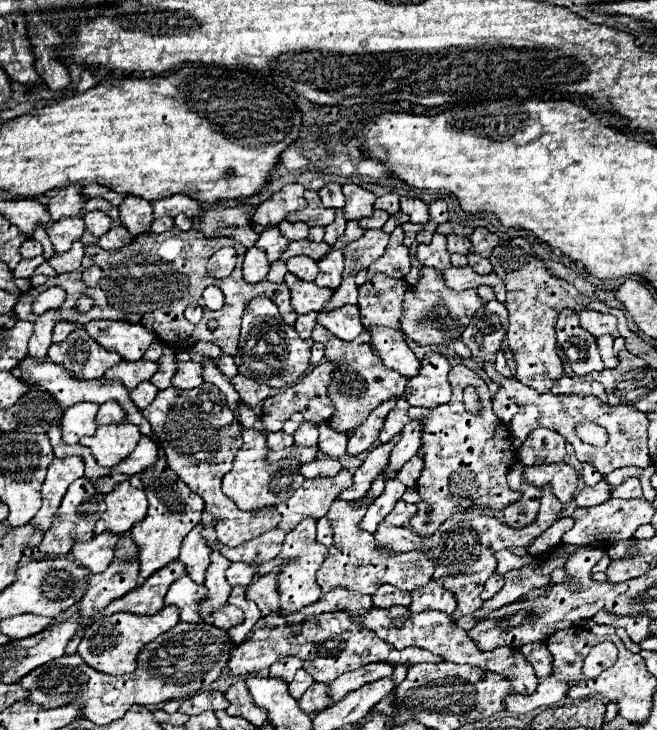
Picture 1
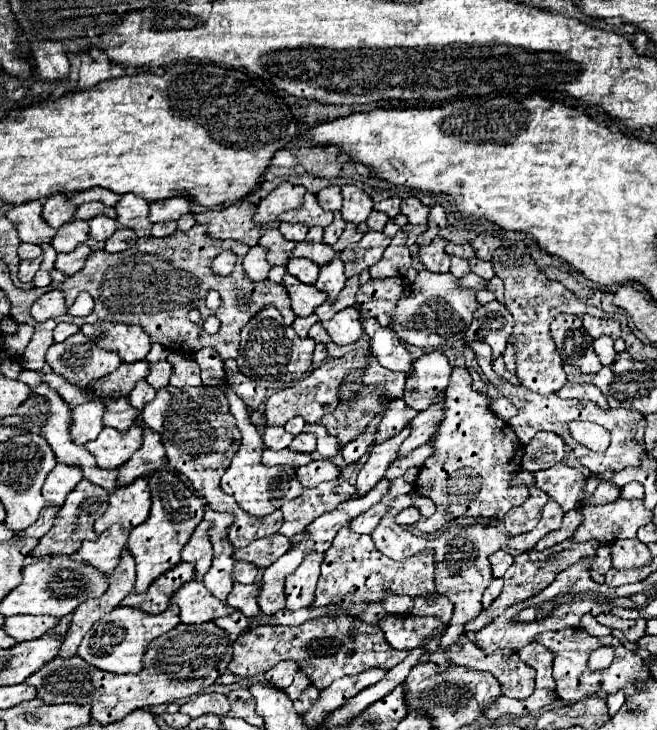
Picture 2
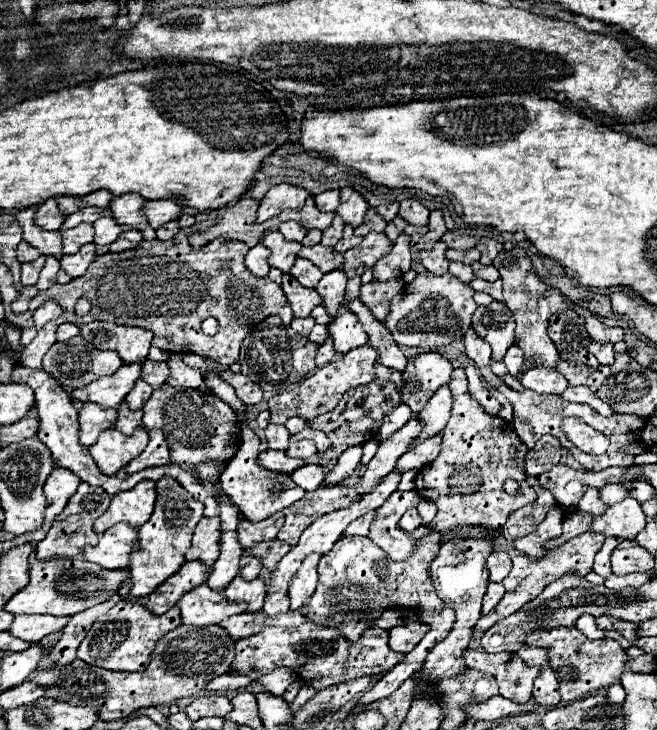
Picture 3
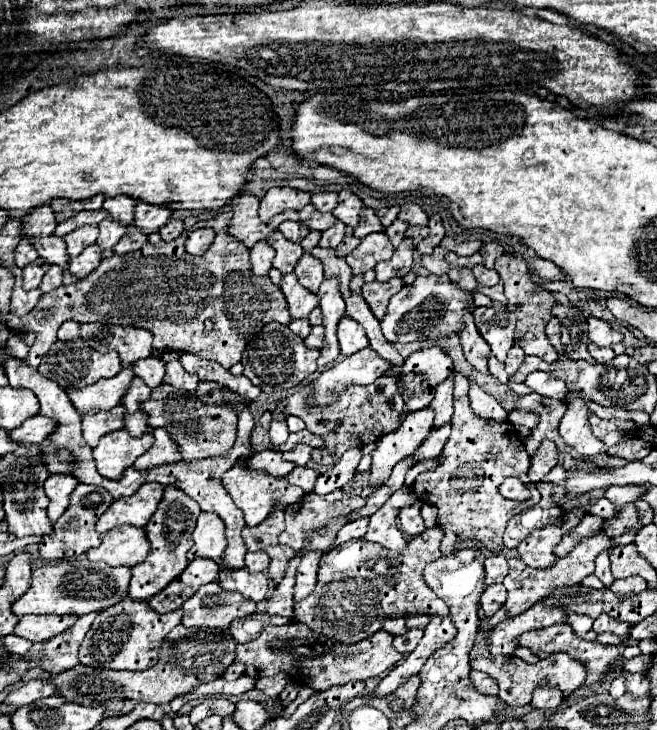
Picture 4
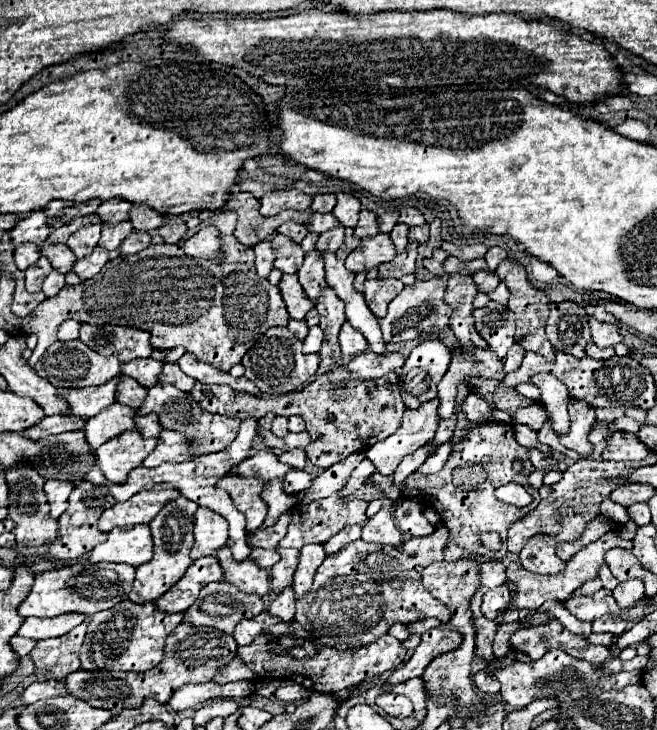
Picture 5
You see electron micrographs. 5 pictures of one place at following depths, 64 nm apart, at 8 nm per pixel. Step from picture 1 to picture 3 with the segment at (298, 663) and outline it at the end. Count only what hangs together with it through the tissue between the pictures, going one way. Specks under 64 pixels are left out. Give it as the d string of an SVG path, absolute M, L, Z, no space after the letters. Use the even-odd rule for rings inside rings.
M280 667L259 678L258 682L265 687L266 691L275 696L281 696L296 679L297 674L293 669Z

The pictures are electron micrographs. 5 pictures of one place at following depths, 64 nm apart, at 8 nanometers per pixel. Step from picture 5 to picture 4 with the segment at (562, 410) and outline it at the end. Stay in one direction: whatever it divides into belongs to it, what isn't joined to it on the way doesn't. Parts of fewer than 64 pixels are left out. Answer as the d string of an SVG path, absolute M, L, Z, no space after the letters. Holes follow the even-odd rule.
M532 372L524 384L528 388L532 388L534 392L542 394L542 396L548 396L548 398L556 398L556 400L564 400L568 388L566 388L566 382L548 374L548 372Z

